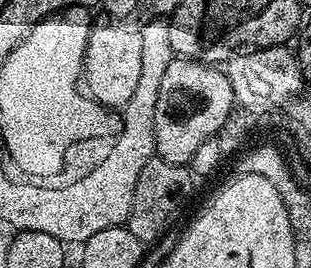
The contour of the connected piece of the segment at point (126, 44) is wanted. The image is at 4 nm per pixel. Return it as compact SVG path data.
M97 25L90 31L82 82L90 97L102 106L120 110L132 98L137 82L140 81L143 34L141 29L132 26L108 25L110 26Z

